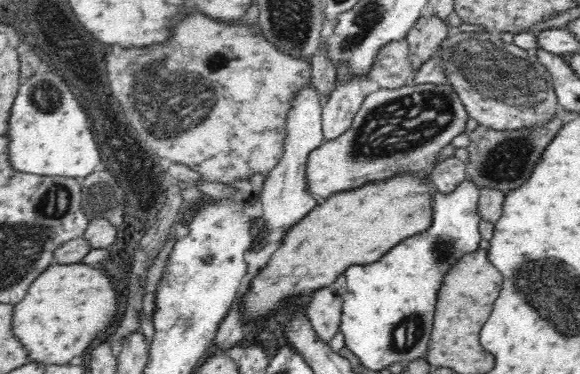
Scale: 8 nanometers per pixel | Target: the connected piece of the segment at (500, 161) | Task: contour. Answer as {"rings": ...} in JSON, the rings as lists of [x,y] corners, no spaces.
{"rings":[[[555,117],[543,127],[519,130],[493,130],[479,125],[470,132],[469,160],[466,164],[465,181],[471,181],[479,187],[499,190],[503,193],[515,190],[527,182],[531,176],[541,152],[555,138],[561,128],[561,120]]]}

